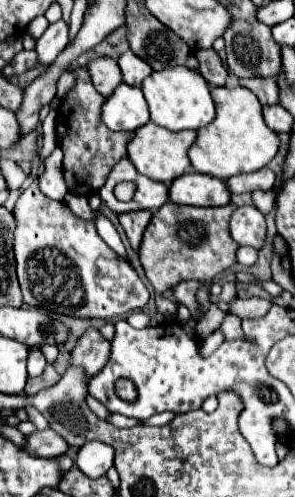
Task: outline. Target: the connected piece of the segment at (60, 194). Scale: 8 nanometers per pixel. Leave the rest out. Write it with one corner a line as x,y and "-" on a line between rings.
56,148
44,160
44,172
38,176
38,186
40,186
42,194
56,200
56,202
64,202
64,196
68,192
66,182
64,182
62,172
60,172
60,164
62,164
62,150

